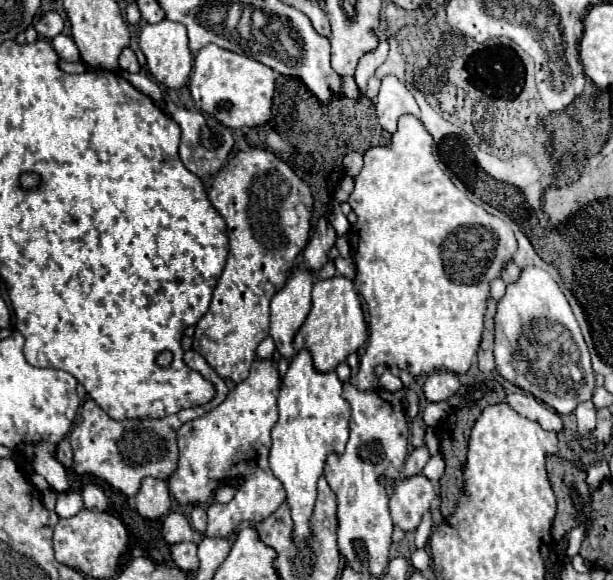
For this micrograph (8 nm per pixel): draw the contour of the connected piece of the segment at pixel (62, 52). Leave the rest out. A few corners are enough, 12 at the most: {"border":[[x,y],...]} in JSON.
{"border":[[66,34],[52,40],[62,60],[80,60],[74,40]]}

